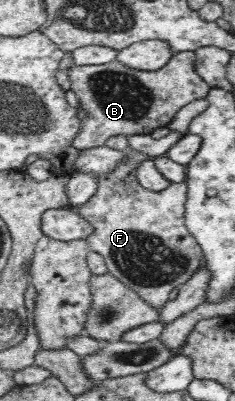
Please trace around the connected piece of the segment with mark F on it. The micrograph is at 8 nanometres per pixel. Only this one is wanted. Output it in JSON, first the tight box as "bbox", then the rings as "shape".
{"bbox":[75,147,204,308],"shape":[[[128,147],[125,156],[107,172],[95,174],[97,179],[96,193],[90,201],[75,210],[88,221],[94,233],[85,237],[86,243],[104,258],[108,273],[118,278],[124,285],[130,286],[140,297],[155,308],[162,308],[169,300],[168,295],[179,289],[199,269],[204,261],[203,252],[185,225],[185,204],[188,184],[186,180],[172,182],[165,191],[154,192],[142,187],[138,182],[138,167],[144,161],[154,160],[152,154],[146,154],[136,148]]]}

